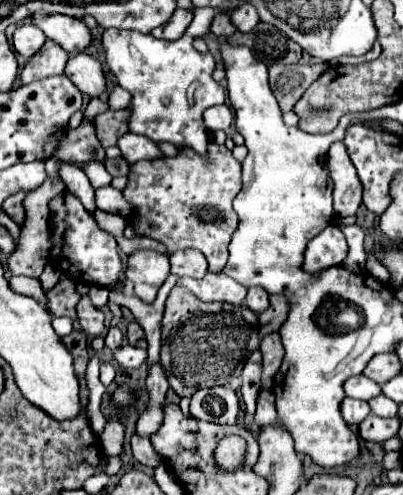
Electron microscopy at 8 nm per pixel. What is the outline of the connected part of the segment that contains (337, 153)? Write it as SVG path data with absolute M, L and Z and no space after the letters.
M341 141L333 143L327 153L329 175L335 183L333 199L337 215L355 215L361 205L361 183Z

